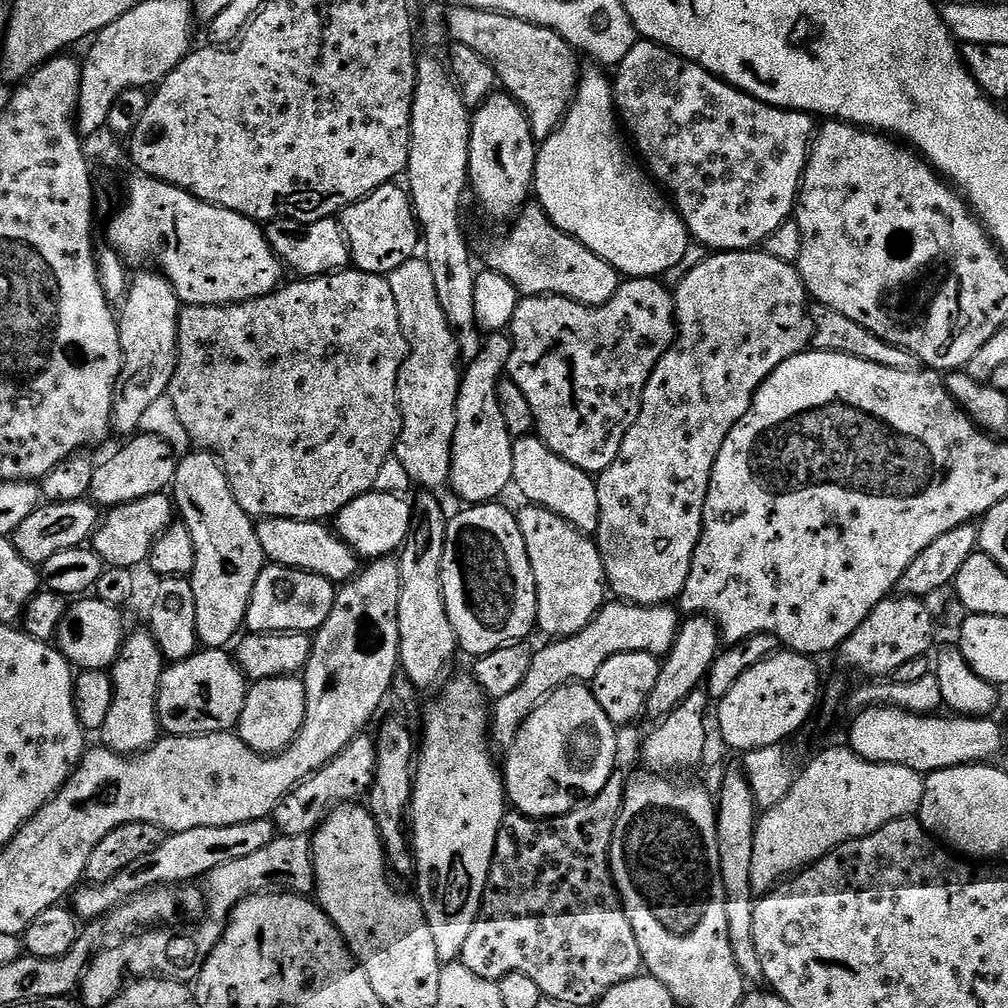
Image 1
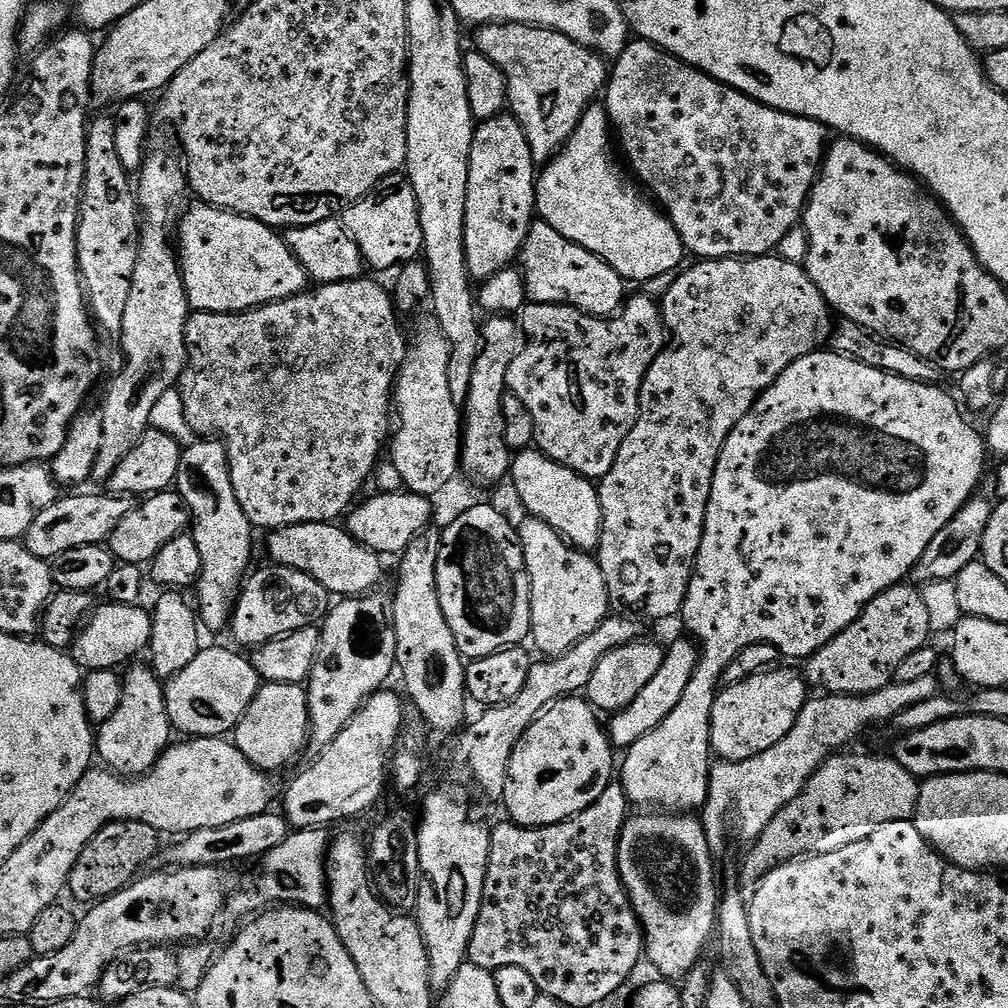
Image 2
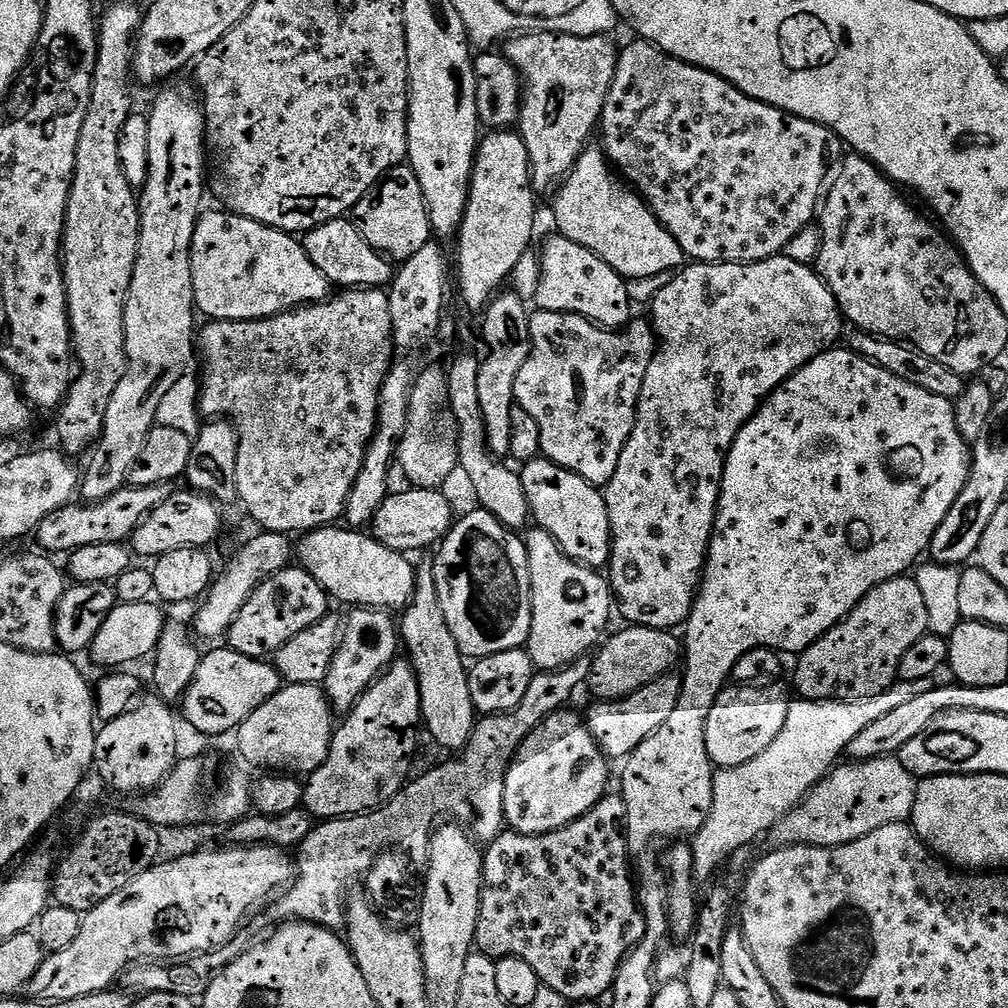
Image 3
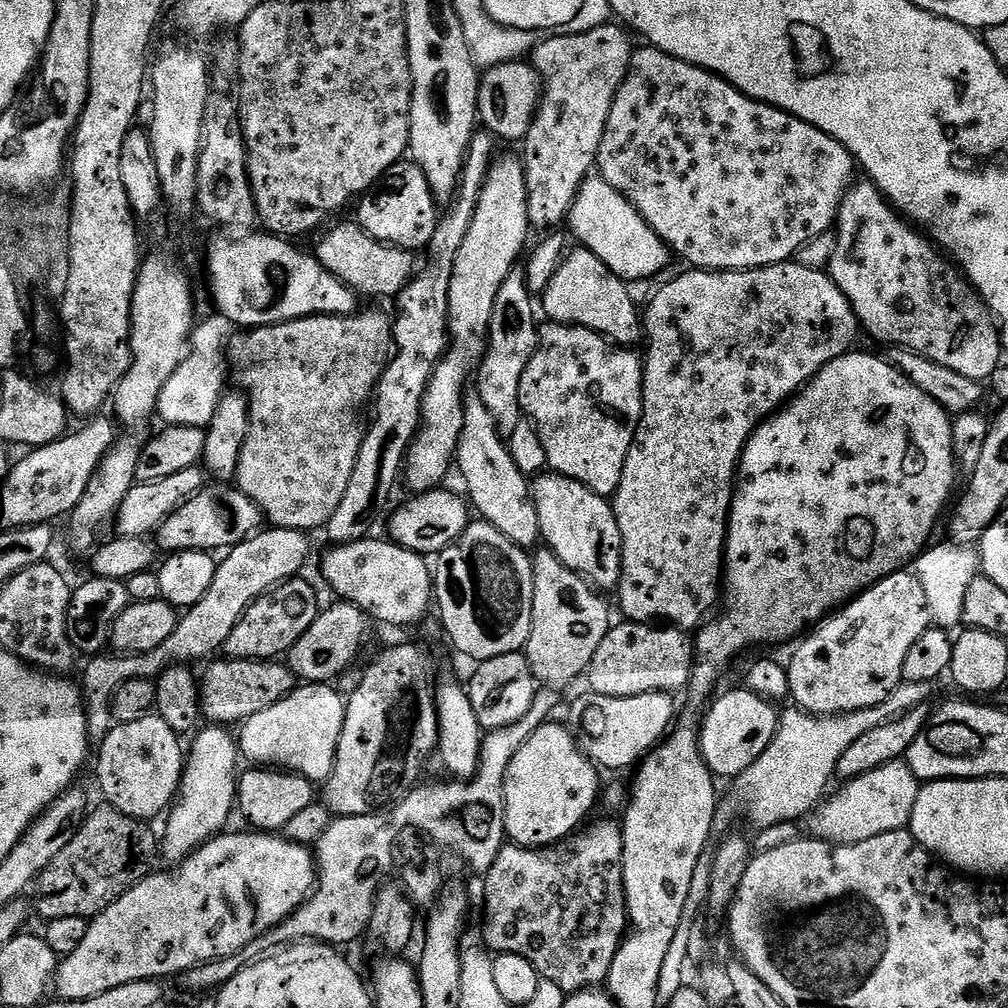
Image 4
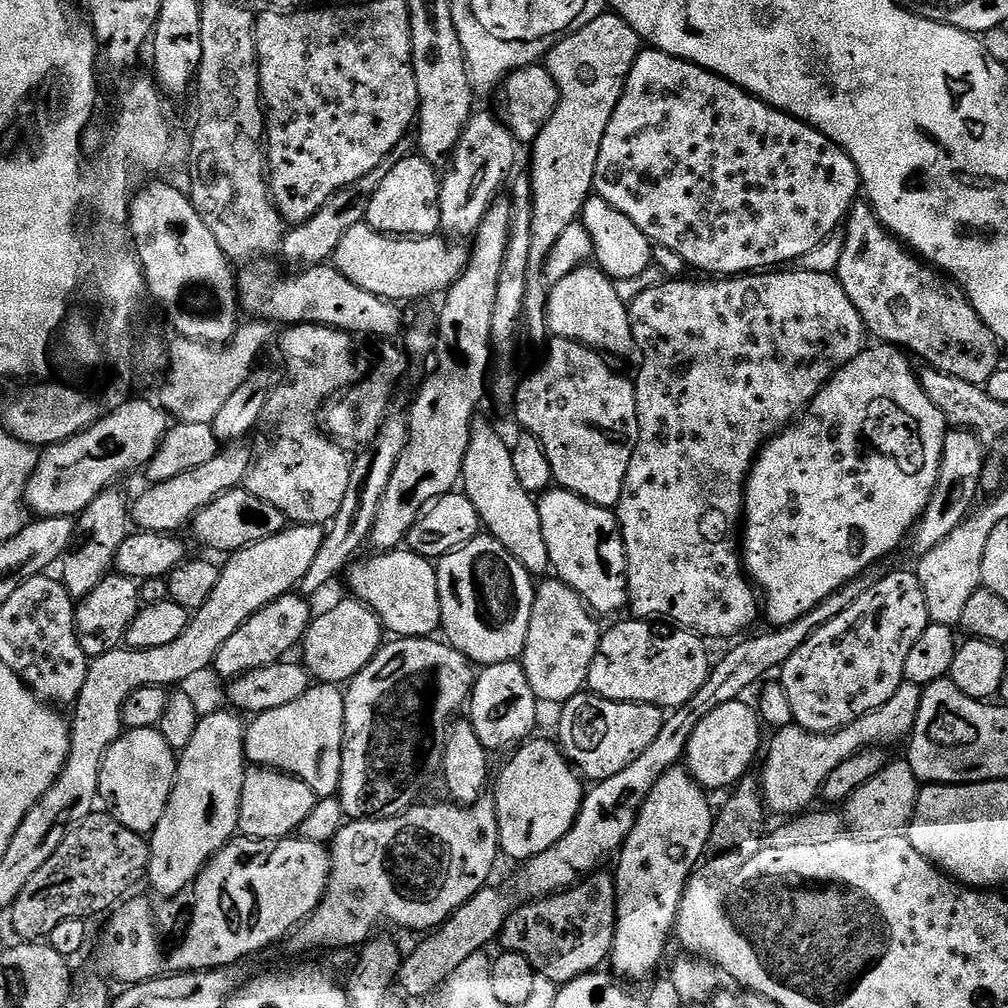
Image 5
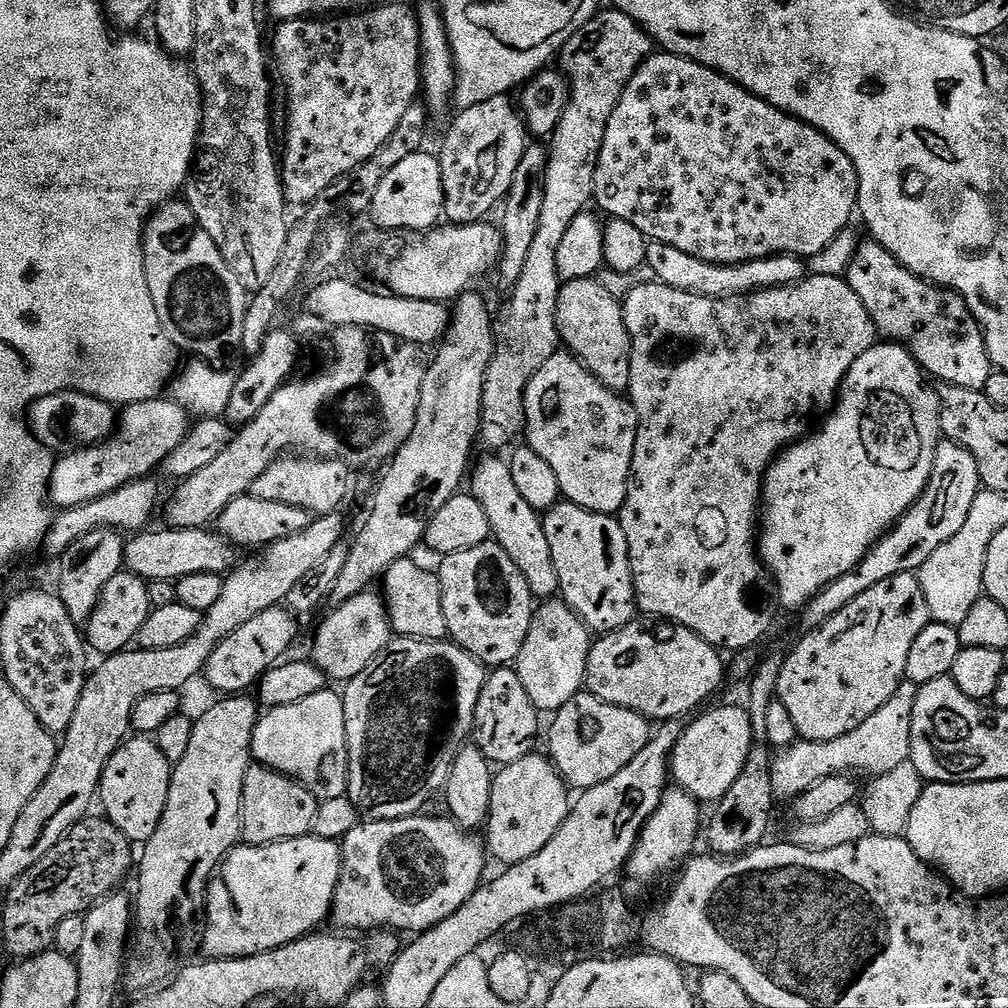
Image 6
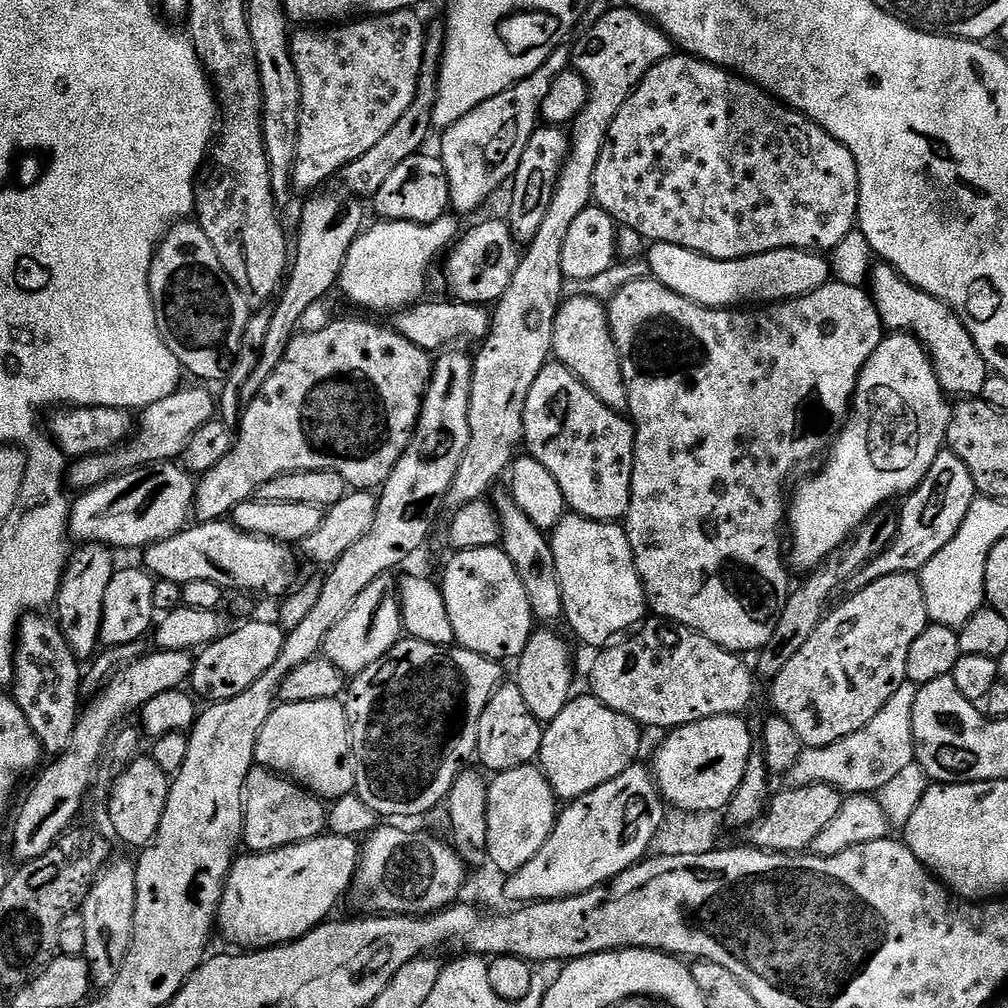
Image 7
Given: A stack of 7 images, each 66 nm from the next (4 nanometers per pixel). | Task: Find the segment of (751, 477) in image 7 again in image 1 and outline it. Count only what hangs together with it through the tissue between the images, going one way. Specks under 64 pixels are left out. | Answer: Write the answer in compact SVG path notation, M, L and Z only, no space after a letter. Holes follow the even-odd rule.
M749 250L747 252L717 252L705 255L704 260L680 284L675 285L674 299L676 301L676 326L678 339L668 349L668 353L660 359L658 366L650 374L650 382L646 382L646 390L642 394L640 413L630 426L626 438L622 438L622 446L618 450L618 458L614 458L612 465L605 472L595 477L598 490L598 530L594 533L596 548L602 558L604 579L617 601L629 604L667 604L679 601L682 590L686 586L686 578L690 578L692 555L700 541L700 531L704 525L704 507L706 494L710 486L710 478L714 470L714 462L718 458L718 450L722 450L722 442L734 430L734 426L750 410L750 402L754 394L786 362L791 356L797 356L805 351L811 343L812 318L810 315L810 297L808 287L802 282L795 264L787 264L774 258L767 250Z

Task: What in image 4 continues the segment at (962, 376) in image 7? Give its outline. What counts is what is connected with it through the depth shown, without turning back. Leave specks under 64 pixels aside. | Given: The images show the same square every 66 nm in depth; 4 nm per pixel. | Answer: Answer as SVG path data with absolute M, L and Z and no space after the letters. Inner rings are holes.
M871 182L853 183L848 191L844 193L840 209L836 214L836 222L834 231L836 233L836 241L834 242L834 252L826 269L833 282L838 286L838 290L842 290L842 294L846 294L846 298L850 302L850 306L854 310L859 327L864 328L876 340L881 340L887 346L895 346L898 348L909 348L912 352L922 354L926 358L930 358L934 362L938 362L938 366L946 366L946 370L954 370L954 374L966 374L966 378L987 382L994 374L994 370L1001 367L1000 347L1002 341L1000 338L1000 329L993 317L992 311L985 304L984 299L979 296L975 288L964 279L959 268L951 259L945 258L938 251L937 245L923 231L917 230L909 221L905 220L891 204L885 200L884 195L877 190L876 185Z

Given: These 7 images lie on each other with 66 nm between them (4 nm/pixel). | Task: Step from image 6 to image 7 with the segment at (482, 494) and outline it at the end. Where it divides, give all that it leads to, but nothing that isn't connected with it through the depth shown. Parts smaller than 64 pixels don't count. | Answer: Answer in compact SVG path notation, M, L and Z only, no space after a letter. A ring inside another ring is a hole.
M504 494L494 500L497 515L500 516L500 544L504 552L514 562L514 570L518 570L518 578L522 578L522 590L526 590L526 598L530 602L530 610L541 625L552 626L564 615L564 603L558 586L558 572L554 566L554 556L549 537L541 528L536 528L522 510L513 502L511 495Z

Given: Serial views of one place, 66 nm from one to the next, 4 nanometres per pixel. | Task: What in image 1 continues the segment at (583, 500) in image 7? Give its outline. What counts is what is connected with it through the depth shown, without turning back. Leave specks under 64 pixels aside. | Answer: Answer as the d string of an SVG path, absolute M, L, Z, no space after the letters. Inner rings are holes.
M656 278L625 279L605 304L580 304L565 296L525 296L518 302L510 325L512 353L506 376L526 394L536 419L535 435L544 445L578 470L599 474L618 458L622 438L640 413L646 382L677 336L676 301Z

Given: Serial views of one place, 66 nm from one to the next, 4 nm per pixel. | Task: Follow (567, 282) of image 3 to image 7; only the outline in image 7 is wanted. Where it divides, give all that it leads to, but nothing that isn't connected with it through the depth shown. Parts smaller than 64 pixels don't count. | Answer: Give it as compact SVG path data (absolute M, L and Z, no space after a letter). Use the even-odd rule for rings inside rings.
M573 295L561 303L554 318L553 357L565 364L607 408L627 409L628 386L624 383L624 365L620 349L608 328L607 307L593 296Z

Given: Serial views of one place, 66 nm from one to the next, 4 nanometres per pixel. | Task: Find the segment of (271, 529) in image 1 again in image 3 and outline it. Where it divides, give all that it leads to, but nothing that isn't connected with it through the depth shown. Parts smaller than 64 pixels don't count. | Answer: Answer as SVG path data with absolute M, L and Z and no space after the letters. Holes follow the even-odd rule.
M347 526L315 528L295 541L294 556L299 567L306 569L333 601L341 600L347 606L403 610L416 589L416 568L408 561L411 559L405 553L382 546L364 530Z

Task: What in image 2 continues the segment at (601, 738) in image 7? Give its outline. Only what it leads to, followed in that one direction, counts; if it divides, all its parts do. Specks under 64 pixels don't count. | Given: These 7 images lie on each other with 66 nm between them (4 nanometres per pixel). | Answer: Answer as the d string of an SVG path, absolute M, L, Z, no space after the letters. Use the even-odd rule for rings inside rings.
M683 639L674 641L670 646L667 645L658 674L654 674L654 678L646 682L642 694L638 694L638 698L634 698L630 706L626 706L611 717L612 725L609 723L606 731L608 739L617 749L626 750L634 742L638 742L642 734L650 734L650 730L654 730L654 726L658 726L658 722L662 722L662 718L666 718L666 714L670 714L670 710L678 706L678 701L686 691L686 685L690 683L690 678L694 678L694 670L698 666L700 657L699 647L691 639Z

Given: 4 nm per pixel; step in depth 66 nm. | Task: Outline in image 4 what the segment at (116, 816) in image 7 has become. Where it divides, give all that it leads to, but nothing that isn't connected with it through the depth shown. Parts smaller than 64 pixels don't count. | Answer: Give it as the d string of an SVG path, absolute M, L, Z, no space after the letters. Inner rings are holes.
M149 714L134 722L109 727L107 734L99 741L100 753L96 756L96 780L100 783L101 794L108 799L105 801L130 818L152 822L160 811L163 813L175 801L180 791L180 777L184 775L186 759L185 749L180 749L180 740L181 737L170 730L166 722L162 722L159 714Z

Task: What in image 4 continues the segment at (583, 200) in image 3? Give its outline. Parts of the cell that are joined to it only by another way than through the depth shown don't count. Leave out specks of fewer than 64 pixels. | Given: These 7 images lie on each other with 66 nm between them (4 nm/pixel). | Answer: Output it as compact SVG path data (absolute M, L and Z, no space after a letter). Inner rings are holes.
M590 174L582 182L572 209L568 211L566 224L572 227L579 247L587 248L625 282L650 279L669 267L670 249L664 245L662 238L650 230L638 210L634 210L634 206L599 174Z

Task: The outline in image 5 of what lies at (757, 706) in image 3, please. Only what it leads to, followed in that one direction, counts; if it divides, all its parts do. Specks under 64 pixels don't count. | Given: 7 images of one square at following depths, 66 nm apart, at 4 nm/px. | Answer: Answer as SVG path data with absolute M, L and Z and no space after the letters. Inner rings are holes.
M743 699L726 702L726 706L718 706L718 710L710 710L702 722L694 730L688 743L686 767L692 777L705 790L712 788L731 789L749 775L752 759L760 748L760 728L762 721L757 709L744 704Z

